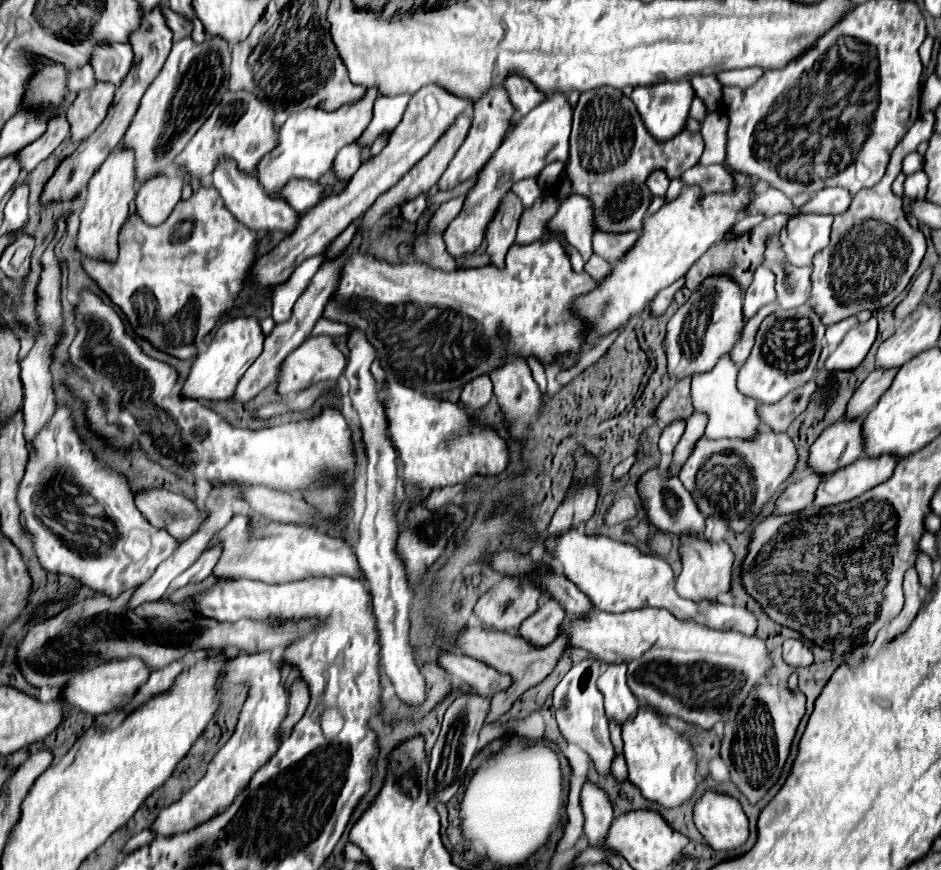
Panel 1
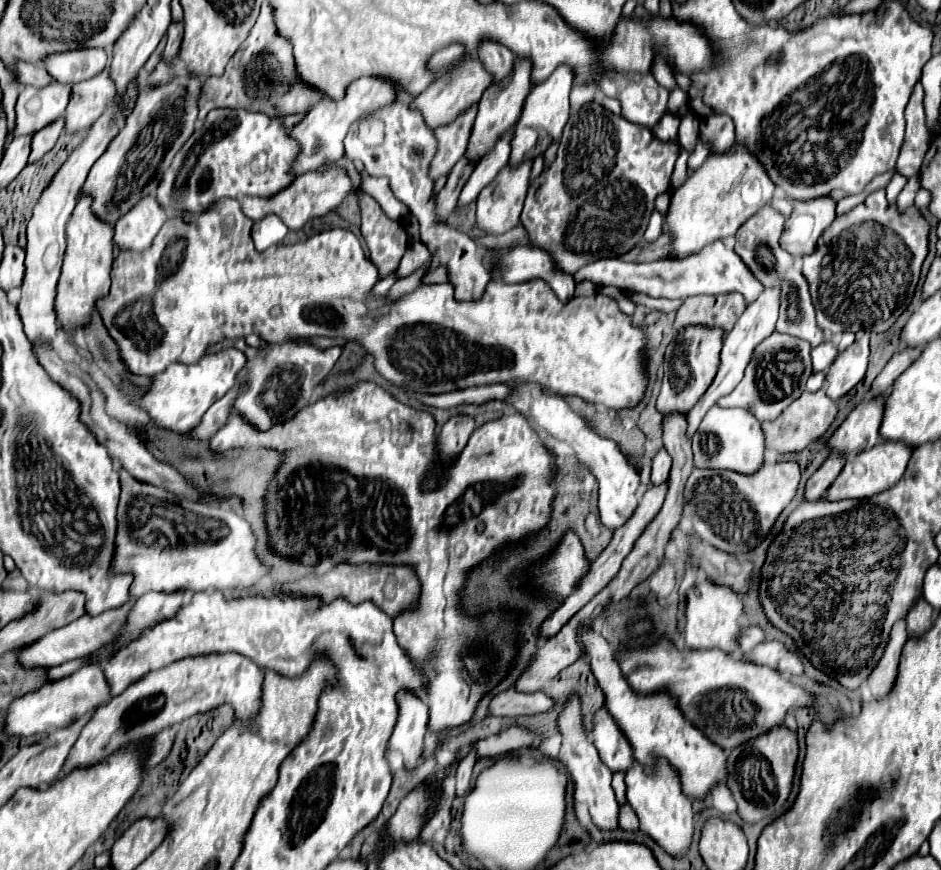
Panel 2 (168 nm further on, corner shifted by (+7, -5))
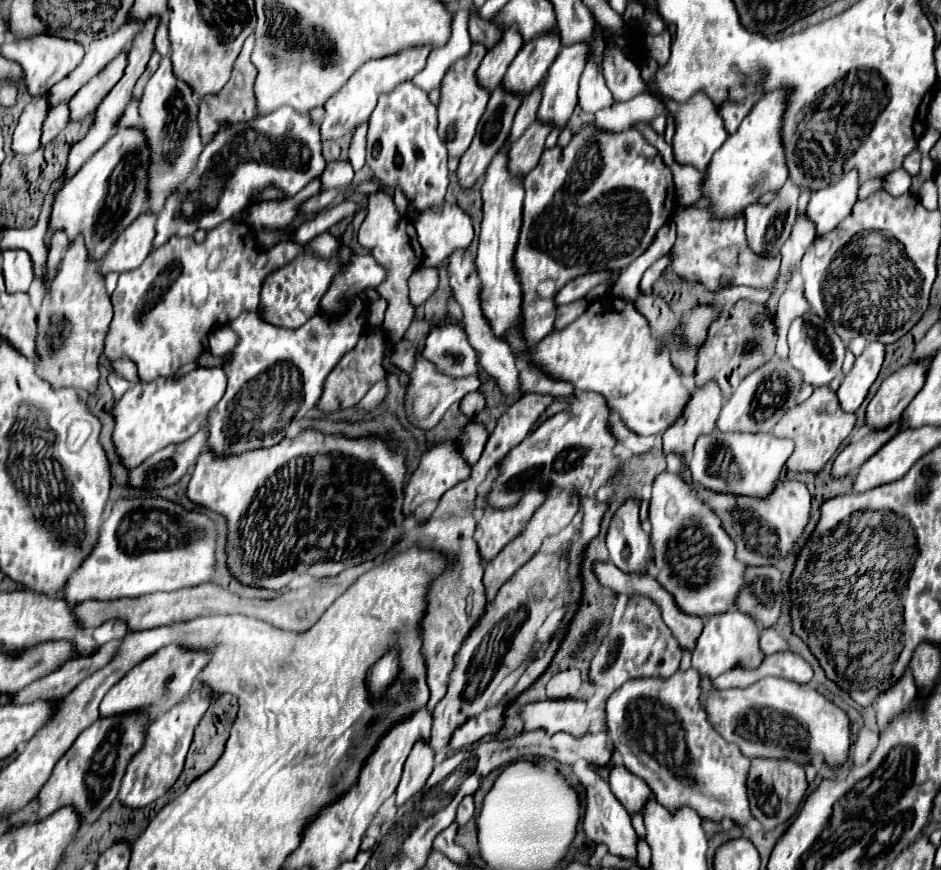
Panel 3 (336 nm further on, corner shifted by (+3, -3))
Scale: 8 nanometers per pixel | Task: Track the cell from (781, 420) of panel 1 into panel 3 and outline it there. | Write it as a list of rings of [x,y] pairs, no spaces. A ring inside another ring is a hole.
[[[817,387],[813,395],[799,405],[789,407],[777,427],[773,429],[773,435],[787,437],[795,443],[793,455],[787,459],[789,471],[811,471],[817,473],[825,467],[825,463],[835,455],[839,445],[847,439],[855,425],[855,415],[849,415],[841,409],[837,395],[829,387]]]

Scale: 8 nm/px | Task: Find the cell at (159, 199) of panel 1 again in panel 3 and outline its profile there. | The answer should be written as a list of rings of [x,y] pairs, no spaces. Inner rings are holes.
[[[141,213],[121,235],[117,237],[117,243],[109,249],[101,263],[101,273],[107,275],[109,271],[131,271],[139,267],[145,257],[149,255],[153,247],[153,235],[155,235],[155,223],[157,217],[153,213]]]

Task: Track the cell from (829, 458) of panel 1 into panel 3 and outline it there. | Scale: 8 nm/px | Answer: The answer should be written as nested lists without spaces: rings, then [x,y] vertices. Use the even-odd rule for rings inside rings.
[[[909,363],[889,375],[875,397],[869,401],[865,411],[865,421],[869,429],[885,429],[897,423],[901,419],[903,409],[909,405],[909,401],[917,395],[917,391],[925,383],[925,363]]]

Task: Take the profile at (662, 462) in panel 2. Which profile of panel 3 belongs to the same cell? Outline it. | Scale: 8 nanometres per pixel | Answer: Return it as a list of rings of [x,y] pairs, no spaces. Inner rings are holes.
[[[669,471],[653,481],[649,507],[653,563],[659,569],[657,581],[675,597],[681,611],[709,617],[735,609],[735,595],[743,583],[745,565],[735,559],[735,545],[721,529],[721,519],[703,505],[691,485]]]

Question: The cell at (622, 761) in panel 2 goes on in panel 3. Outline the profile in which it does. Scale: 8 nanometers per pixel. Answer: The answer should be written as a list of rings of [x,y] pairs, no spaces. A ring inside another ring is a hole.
[[[613,765],[613,769],[609,771],[609,785],[629,813],[641,811],[651,793],[647,783],[641,777],[633,775],[625,765]]]

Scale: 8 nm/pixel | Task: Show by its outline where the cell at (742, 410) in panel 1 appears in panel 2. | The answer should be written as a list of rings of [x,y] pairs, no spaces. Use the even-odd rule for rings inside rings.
[[[713,407],[693,435],[693,455],[695,467],[699,469],[727,469],[741,475],[751,475],[759,471],[765,461],[765,437],[761,423],[743,409]]]

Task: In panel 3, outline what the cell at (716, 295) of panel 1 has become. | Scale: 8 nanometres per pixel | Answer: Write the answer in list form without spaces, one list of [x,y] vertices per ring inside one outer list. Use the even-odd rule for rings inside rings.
[[[709,381],[701,387],[693,389],[685,411],[681,411],[681,419],[663,431],[663,449],[665,453],[675,451],[677,455],[687,455],[697,437],[703,433],[711,433],[715,429],[717,415],[721,411],[721,389]]]

